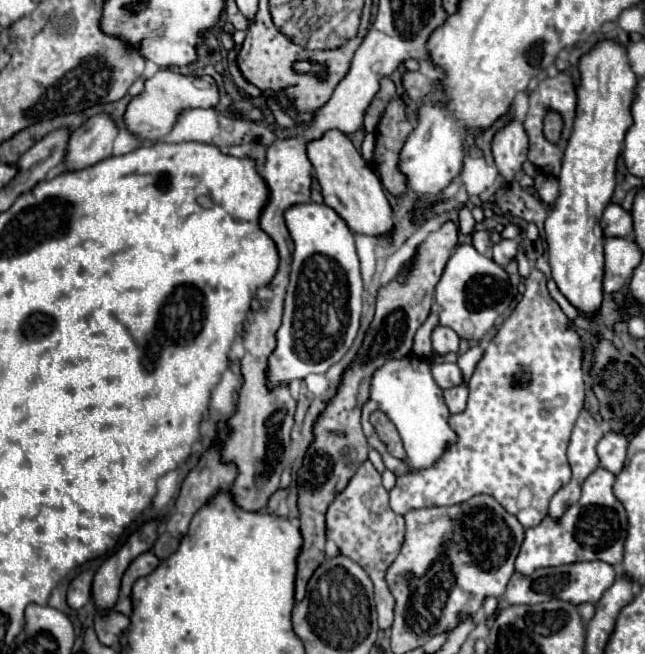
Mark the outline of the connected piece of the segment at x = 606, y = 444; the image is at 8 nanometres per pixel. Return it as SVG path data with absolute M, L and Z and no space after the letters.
M612 430L606 432L596 448L600 466L610 470L612 474L618 474L624 468L626 448L628 448L628 438L622 432L612 432Z

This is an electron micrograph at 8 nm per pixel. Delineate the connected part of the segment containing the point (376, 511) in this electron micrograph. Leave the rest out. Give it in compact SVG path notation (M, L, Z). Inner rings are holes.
M366 460L358 468L354 478L348 482L346 490L342 494L338 494L336 500L330 504L328 514L326 514L328 540L334 540L336 546L340 548L340 554L358 562L374 582L378 626L392 626L396 600L386 582L386 570L396 560L396 556L402 548L402 542L404 542L404 534L406 534L404 516L390 510L388 498L390 498L390 494L382 486L380 472L372 466L370 460Z

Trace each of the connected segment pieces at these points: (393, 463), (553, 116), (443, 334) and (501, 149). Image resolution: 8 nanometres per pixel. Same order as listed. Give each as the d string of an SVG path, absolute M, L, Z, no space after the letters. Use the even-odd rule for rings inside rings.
M412 354L406 356L404 360L392 360L392 364L384 364L384 368L376 370L376 376L372 378L370 400L362 410L362 428L368 438L368 444L382 454L384 466L392 470L396 476L400 476L404 472L410 472L412 468L432 466L440 458L440 452L444 452L444 444L456 440L452 428L448 426L448 418L450 412L444 404L442 388L434 382L430 374L430 364L424 360L424 368L422 368L422 360ZM374 410L382 410L394 422L408 456L406 462L392 458L390 452L386 450L386 444L382 444L382 440L374 432L374 426L368 420Z
M548 112L546 116L546 122L544 122L544 132L546 132L546 138L550 142L556 144L556 140L560 140L560 132L562 132L562 118L556 114L556 112Z
M438 324L432 330L432 348L434 348L434 352L438 352L438 354L458 352L458 344L460 344L460 338L456 336L456 332L452 332L452 328Z
M512 120L504 130L494 136L492 154L498 172L506 184L510 184L522 170L528 152L528 136L518 120Z

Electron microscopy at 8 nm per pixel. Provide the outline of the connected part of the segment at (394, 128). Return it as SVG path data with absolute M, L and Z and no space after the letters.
M394 98L387 105L384 114L375 130L375 150L373 163L378 168L384 188L398 196L406 190L404 174L398 170L398 152L412 130L412 124L406 120L402 100Z

